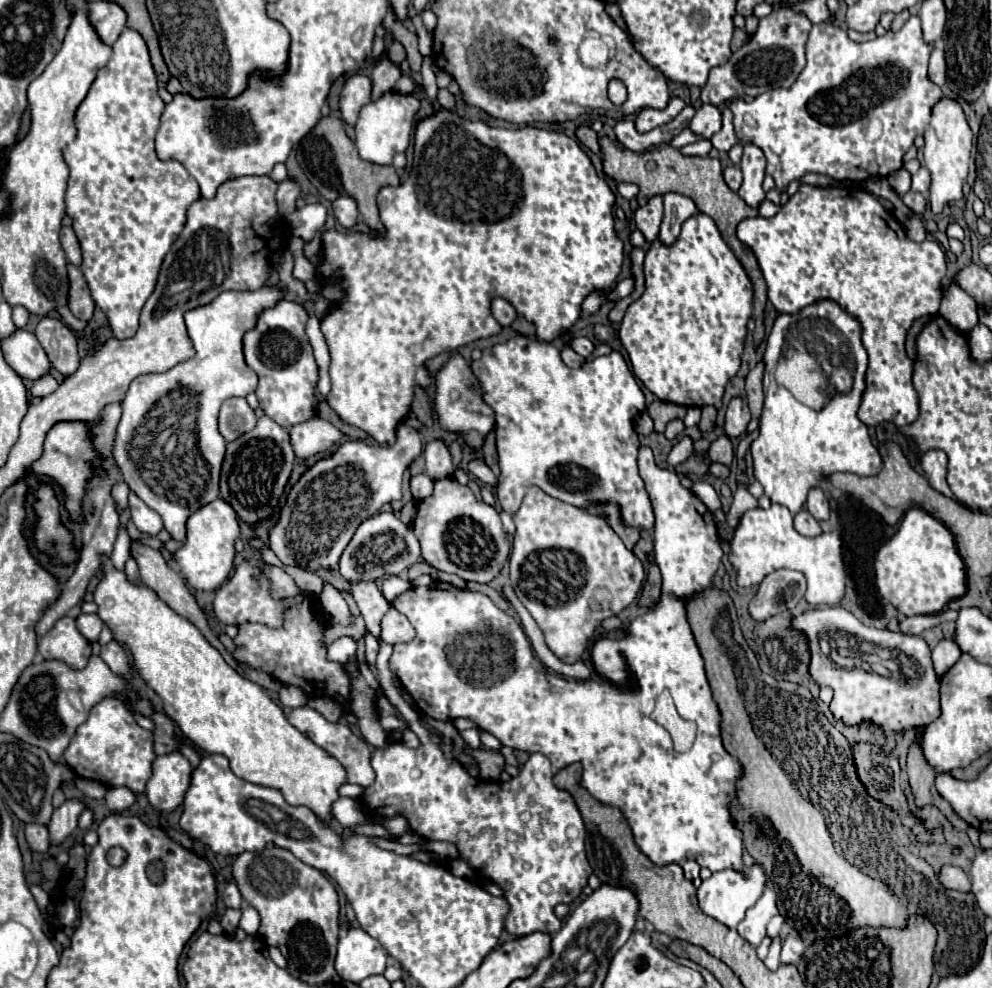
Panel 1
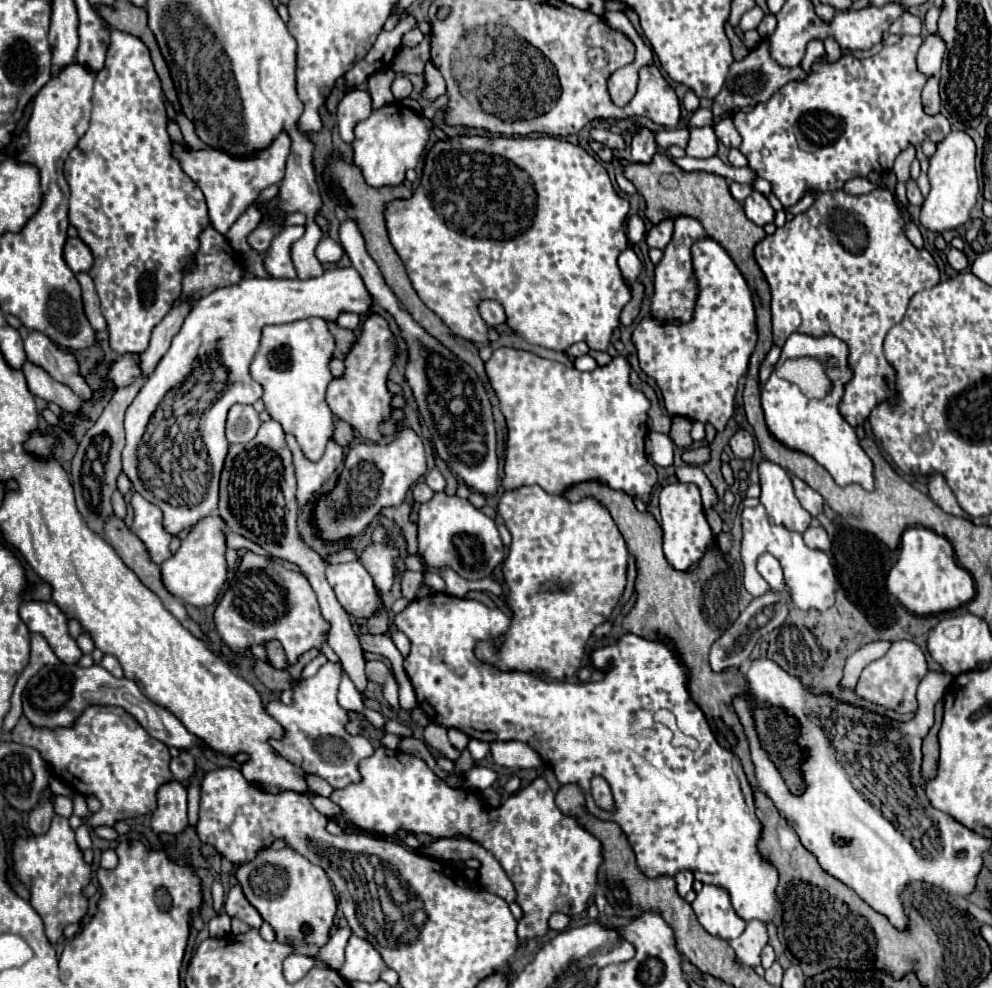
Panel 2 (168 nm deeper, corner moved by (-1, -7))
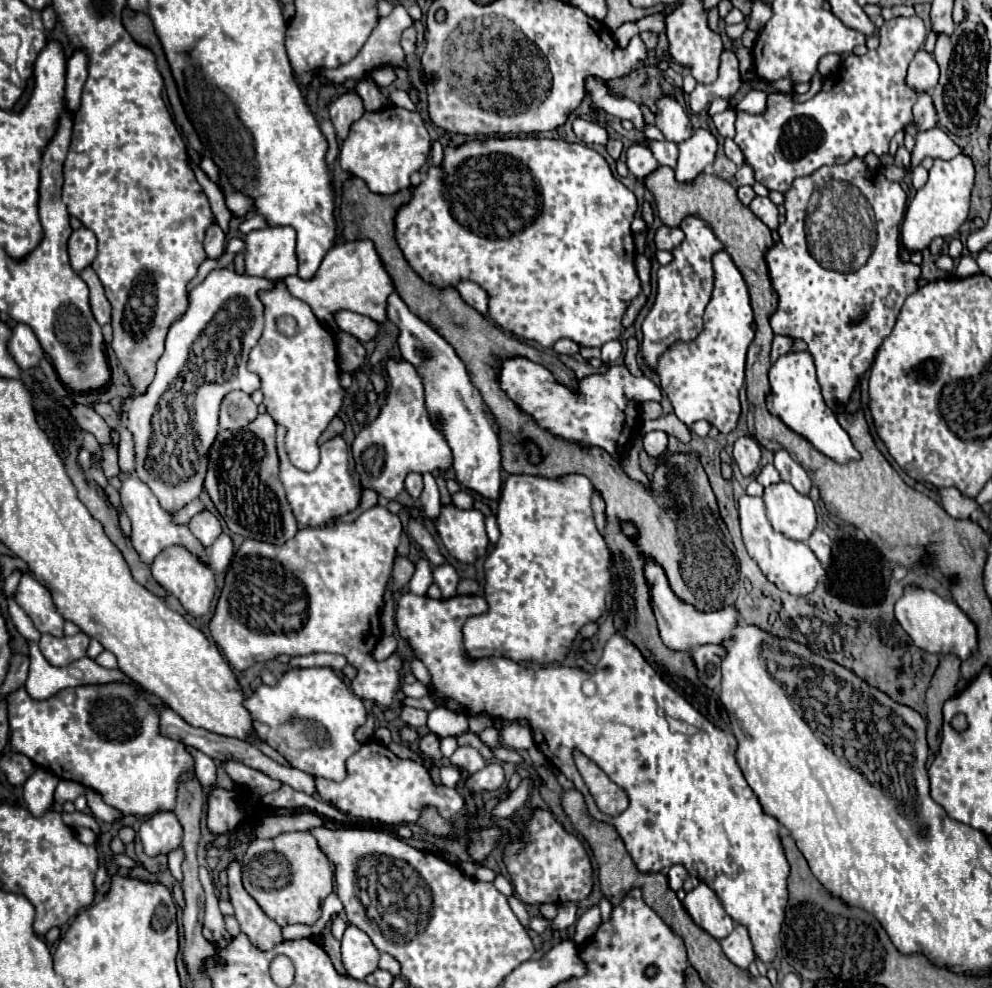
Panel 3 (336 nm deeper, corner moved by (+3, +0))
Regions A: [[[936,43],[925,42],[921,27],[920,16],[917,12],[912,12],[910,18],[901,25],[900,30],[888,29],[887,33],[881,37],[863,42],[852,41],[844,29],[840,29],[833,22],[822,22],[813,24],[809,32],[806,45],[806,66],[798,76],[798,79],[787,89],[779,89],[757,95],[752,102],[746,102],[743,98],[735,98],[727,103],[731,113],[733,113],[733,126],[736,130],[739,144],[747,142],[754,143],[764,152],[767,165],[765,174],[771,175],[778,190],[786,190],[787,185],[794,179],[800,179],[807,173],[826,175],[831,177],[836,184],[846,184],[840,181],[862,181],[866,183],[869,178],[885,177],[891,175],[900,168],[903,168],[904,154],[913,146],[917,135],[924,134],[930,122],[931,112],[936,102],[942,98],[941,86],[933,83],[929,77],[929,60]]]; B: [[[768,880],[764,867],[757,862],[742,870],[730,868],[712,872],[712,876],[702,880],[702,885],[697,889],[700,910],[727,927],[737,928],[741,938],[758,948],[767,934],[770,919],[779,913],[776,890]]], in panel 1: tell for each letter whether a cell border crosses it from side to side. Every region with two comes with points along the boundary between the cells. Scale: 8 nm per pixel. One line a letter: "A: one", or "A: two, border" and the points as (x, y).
A: one
B: two, border (768, 883), (764, 886), (760, 896), (745, 911), (737, 927)

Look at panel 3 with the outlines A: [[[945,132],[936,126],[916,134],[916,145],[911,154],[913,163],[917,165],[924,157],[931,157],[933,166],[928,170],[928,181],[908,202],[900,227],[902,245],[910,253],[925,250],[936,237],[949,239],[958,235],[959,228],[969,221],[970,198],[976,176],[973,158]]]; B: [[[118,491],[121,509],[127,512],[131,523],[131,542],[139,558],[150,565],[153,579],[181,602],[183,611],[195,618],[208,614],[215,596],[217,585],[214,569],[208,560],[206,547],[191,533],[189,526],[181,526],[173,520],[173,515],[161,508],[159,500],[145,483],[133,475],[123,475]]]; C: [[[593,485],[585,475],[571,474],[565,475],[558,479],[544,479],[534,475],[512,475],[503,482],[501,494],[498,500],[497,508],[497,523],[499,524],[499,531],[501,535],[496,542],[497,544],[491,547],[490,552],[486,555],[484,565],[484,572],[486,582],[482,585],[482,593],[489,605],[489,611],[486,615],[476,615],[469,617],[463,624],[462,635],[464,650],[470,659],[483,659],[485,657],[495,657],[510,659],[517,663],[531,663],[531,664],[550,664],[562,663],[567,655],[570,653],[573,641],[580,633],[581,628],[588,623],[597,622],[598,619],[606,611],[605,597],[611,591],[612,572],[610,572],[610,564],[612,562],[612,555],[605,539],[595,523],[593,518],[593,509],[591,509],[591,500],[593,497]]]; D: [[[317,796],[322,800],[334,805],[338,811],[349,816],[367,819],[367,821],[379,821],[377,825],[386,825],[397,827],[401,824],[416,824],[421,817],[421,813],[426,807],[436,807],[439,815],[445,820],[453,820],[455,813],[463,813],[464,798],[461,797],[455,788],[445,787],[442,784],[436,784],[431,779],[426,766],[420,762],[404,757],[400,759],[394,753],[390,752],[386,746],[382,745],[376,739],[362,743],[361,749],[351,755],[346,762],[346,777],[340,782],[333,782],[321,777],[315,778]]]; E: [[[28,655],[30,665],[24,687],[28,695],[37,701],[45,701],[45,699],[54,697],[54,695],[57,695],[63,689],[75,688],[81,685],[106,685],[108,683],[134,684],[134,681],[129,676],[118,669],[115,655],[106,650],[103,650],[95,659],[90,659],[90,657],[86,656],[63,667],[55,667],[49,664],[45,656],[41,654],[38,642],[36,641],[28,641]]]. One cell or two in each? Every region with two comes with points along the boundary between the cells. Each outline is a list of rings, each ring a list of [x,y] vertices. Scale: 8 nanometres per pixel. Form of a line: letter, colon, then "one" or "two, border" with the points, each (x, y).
A: two, border (963, 152), (961, 151), (947, 159), (936, 157), (933, 160)
B: two, border (206, 561), (188, 548), (180, 544), (173, 544), (166, 546), (150, 564)
C: one
D: one
E: two, border (94, 659), (106, 668), (117, 669)

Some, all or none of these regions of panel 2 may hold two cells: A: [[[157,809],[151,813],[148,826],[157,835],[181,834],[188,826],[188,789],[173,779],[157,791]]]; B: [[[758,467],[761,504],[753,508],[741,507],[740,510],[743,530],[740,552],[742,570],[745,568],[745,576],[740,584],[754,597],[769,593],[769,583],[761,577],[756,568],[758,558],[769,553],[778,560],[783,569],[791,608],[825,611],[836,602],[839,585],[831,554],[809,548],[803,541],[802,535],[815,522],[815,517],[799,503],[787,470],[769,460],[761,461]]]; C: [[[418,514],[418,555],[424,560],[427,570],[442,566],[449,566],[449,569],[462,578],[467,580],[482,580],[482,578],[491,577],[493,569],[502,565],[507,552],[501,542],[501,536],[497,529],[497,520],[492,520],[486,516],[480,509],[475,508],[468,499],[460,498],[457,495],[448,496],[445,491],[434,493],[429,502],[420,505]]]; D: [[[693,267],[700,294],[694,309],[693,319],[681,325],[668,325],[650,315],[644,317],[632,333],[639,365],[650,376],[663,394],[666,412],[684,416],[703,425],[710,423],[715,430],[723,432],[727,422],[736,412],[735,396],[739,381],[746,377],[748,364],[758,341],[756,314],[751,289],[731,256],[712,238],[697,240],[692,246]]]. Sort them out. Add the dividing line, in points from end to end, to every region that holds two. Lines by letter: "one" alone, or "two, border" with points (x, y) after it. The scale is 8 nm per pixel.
A: one
B: two, border (761, 503), (771, 522), (797, 531), (801, 535)
C: one
D: one

